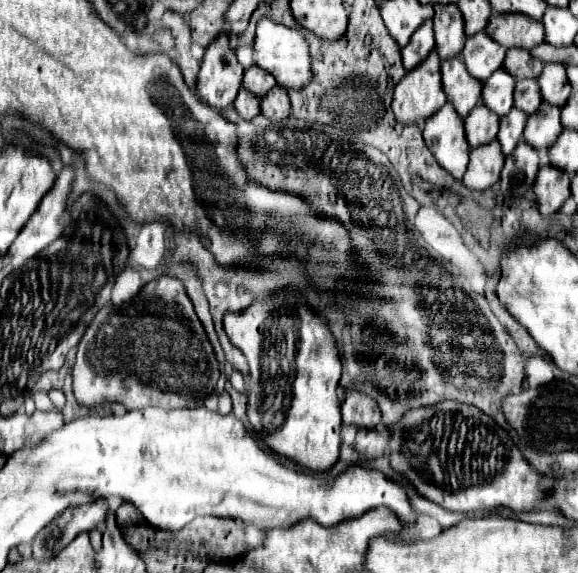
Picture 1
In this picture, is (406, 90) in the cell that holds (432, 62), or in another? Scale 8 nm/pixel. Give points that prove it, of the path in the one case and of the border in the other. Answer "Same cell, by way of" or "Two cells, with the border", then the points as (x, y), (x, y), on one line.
Same cell, by way of (417, 78)

